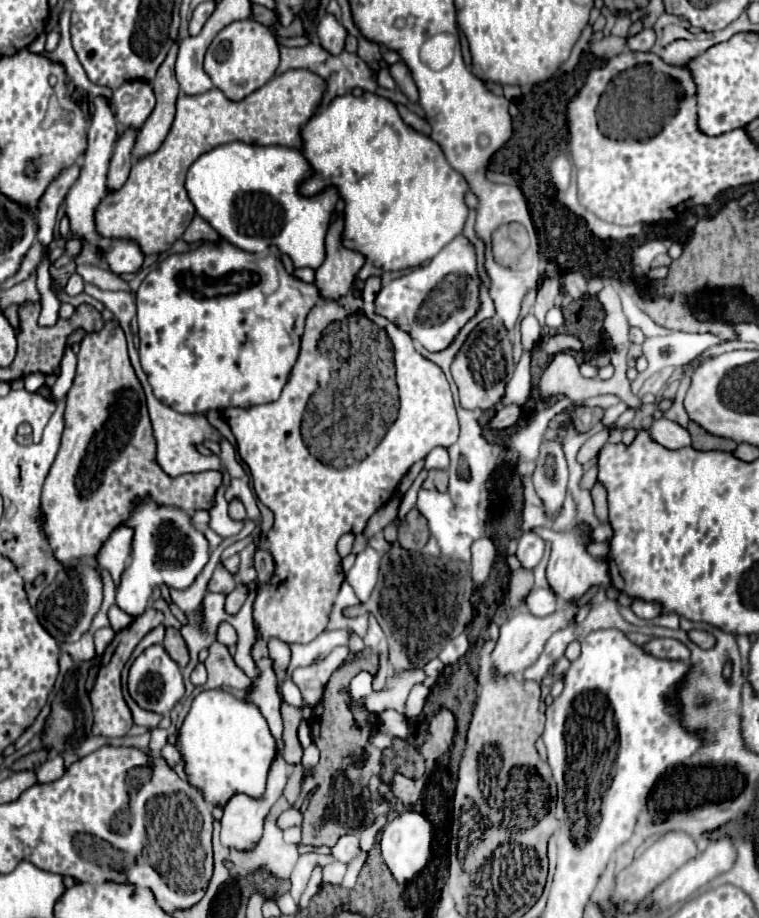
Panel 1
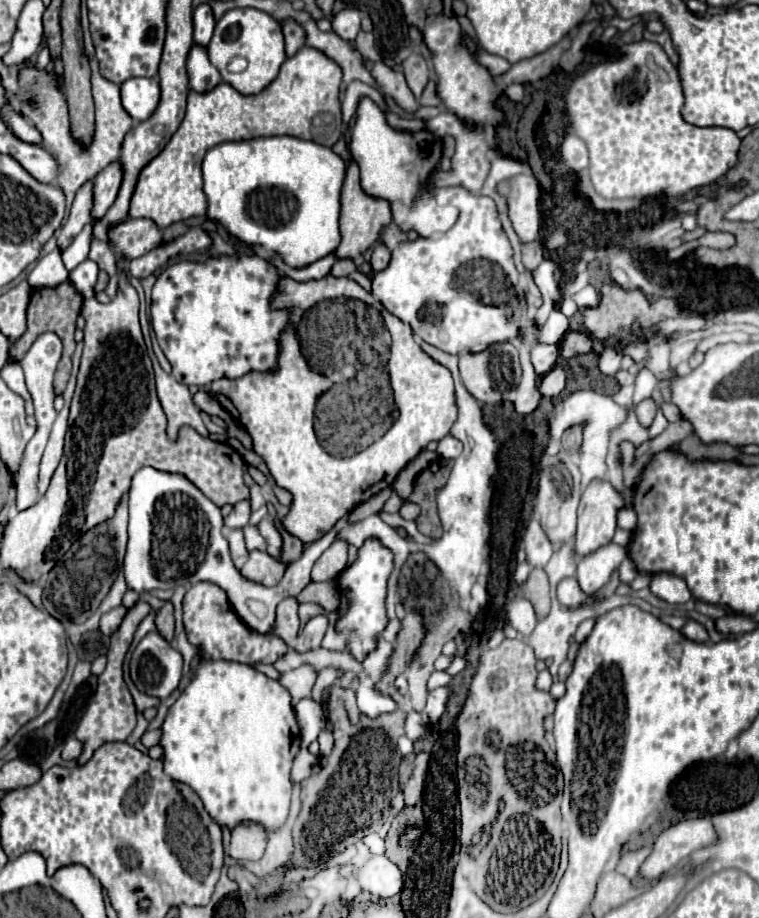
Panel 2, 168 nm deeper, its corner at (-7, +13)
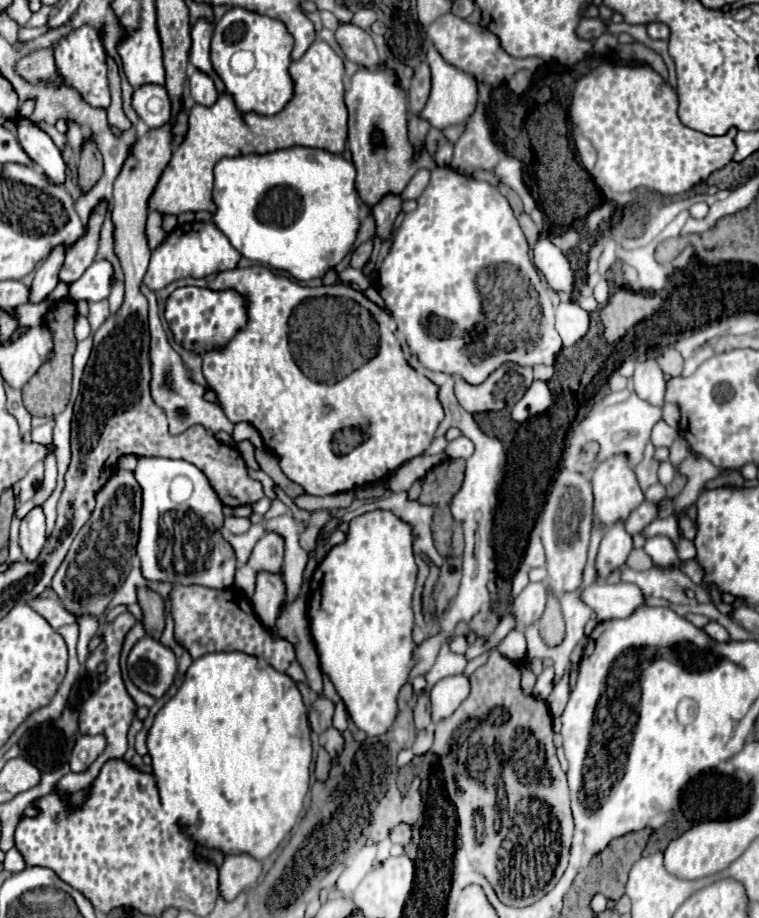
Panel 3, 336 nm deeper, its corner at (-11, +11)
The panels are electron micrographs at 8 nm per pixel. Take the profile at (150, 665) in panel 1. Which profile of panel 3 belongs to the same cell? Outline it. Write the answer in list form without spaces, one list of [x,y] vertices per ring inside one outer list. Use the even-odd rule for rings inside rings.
[[[144,636],[128,656],[130,680],[146,694],[162,698],[178,672],[174,652],[152,636]]]

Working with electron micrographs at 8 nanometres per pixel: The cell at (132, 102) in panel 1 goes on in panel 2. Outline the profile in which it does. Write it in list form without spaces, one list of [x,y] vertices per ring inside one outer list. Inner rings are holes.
[[[130,78],[122,84],[122,106],[134,120],[148,120],[160,102],[156,78]]]

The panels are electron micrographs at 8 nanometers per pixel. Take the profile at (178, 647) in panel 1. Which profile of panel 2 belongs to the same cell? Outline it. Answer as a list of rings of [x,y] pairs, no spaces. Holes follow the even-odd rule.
[[[166,602],[154,616],[154,622],[156,622],[156,628],[160,632],[160,636],[168,642],[174,640],[174,616],[172,616],[172,604]]]

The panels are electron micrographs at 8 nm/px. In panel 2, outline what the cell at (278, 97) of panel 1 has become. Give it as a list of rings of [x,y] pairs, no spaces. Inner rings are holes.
[[[304,46],[296,52],[296,56],[288,58],[282,64],[278,78],[258,96],[244,96],[226,82],[220,82],[214,90],[206,94],[198,94],[192,90],[188,94],[188,108],[180,128],[174,132],[166,148],[140,174],[140,180],[130,202],[130,218],[152,218],[160,228],[166,228],[174,222],[192,216],[204,216],[206,196],[202,192],[202,160],[208,148],[214,148],[220,142],[238,142],[260,136],[294,136],[302,140],[314,140],[328,148],[334,146],[342,138],[342,114],[338,100],[340,82],[342,82],[340,66],[336,66],[336,62],[332,62],[332,58],[328,58],[326,54],[320,54],[320,50]]]

